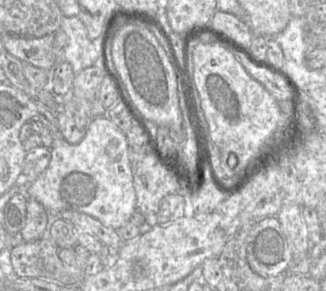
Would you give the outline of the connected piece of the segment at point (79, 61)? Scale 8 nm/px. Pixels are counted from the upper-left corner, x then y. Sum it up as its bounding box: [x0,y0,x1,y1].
[60,16,97,73]

